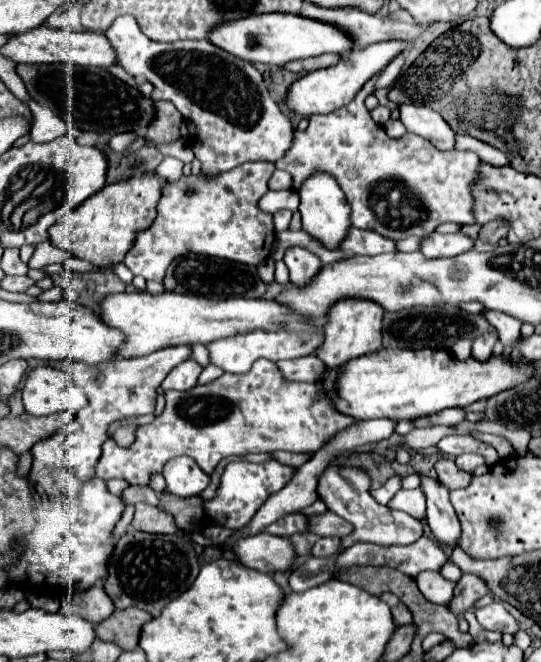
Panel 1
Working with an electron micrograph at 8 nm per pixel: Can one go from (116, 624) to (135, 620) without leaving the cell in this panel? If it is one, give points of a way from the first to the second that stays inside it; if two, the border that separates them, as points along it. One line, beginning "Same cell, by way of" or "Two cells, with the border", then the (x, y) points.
Same cell, by way of (124, 628)

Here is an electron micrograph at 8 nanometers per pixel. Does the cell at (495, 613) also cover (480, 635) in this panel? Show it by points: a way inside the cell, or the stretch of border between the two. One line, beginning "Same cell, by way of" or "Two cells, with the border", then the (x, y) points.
Two cells, with the border (475, 608), (475, 617), (477, 618), (477, 621), (480, 623), (480, 626), (482, 626), (482, 628), (485, 628), (489, 631), (498, 631), (503, 634)

